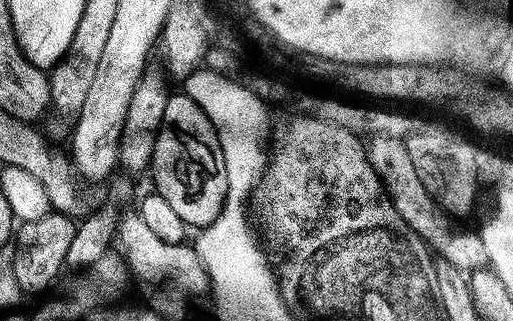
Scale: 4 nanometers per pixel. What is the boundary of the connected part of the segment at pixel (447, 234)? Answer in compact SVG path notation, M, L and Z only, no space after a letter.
M395 135L372 136L365 143L365 152L375 169L375 173L385 185L389 200L395 205L399 217L407 221L407 225L427 244L444 262L462 269L485 269L489 267L487 249L483 249L483 241L476 230L456 231L449 227L450 216L434 202L411 163L410 154L404 142Z

